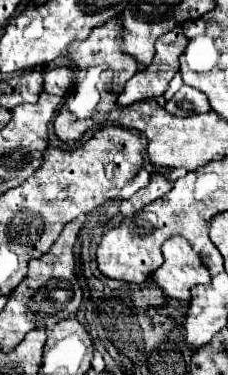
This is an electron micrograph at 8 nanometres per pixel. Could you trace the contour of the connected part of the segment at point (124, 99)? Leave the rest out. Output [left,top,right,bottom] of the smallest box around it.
[119,26,189,106]

